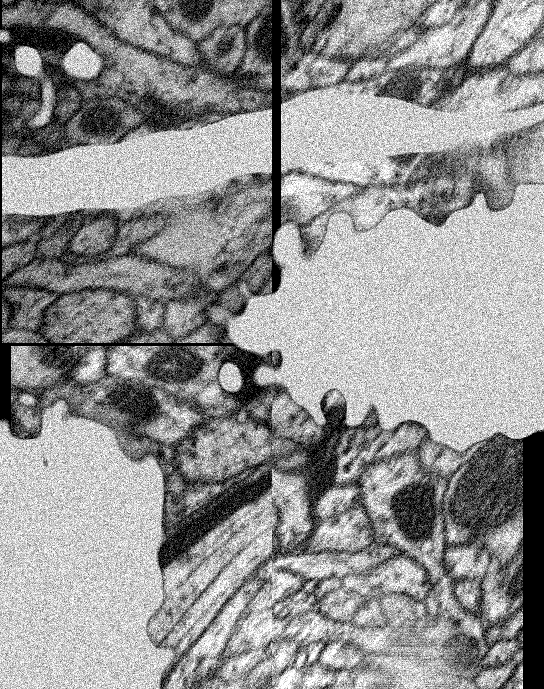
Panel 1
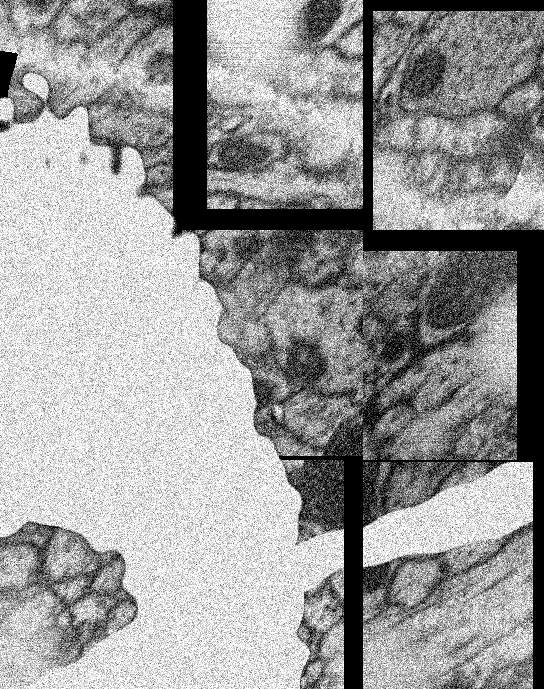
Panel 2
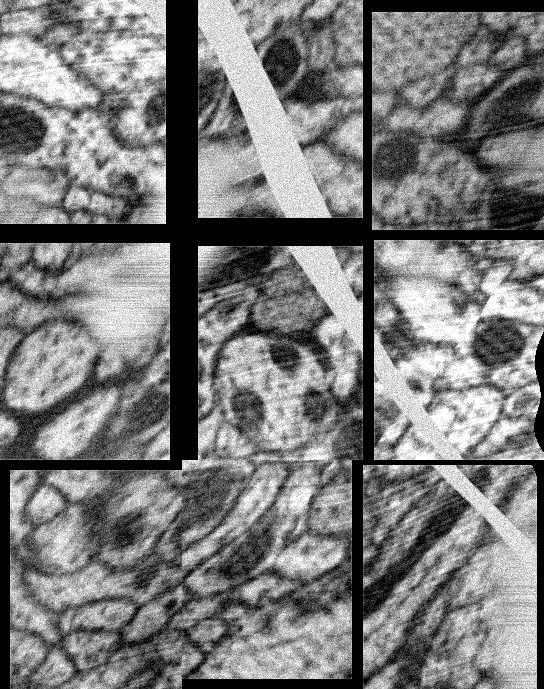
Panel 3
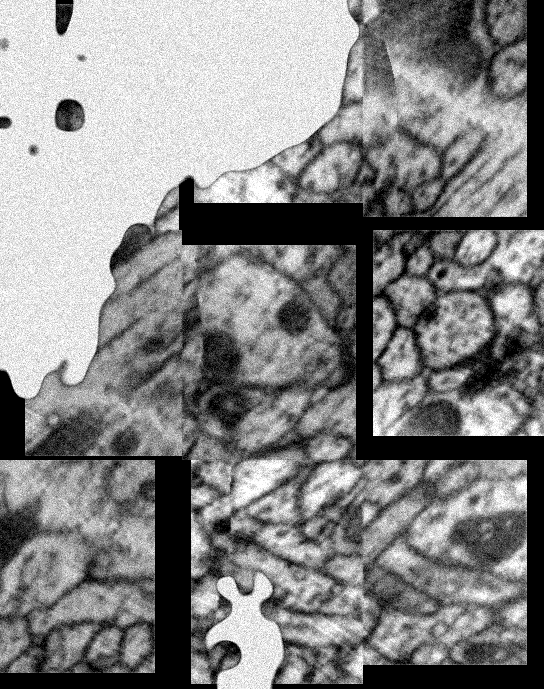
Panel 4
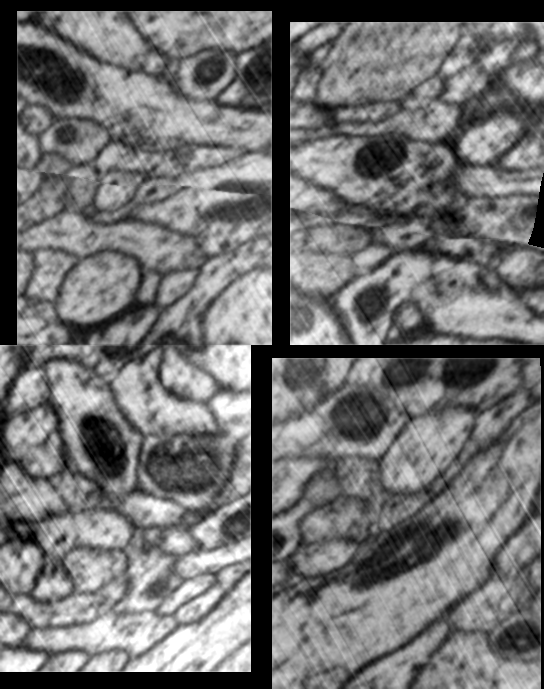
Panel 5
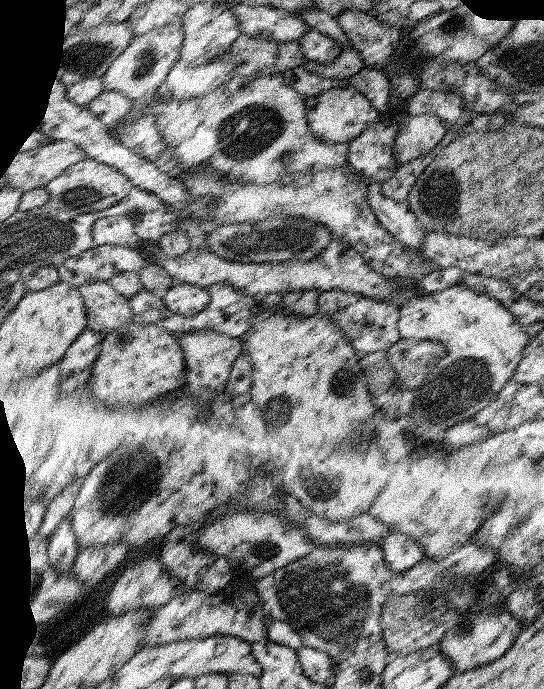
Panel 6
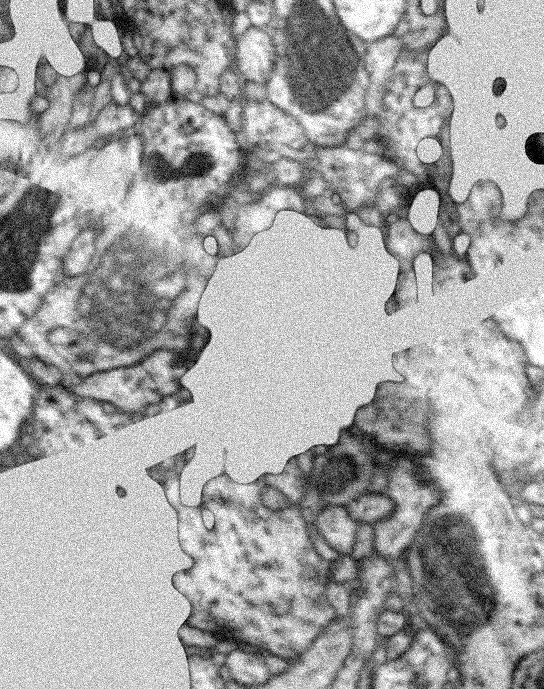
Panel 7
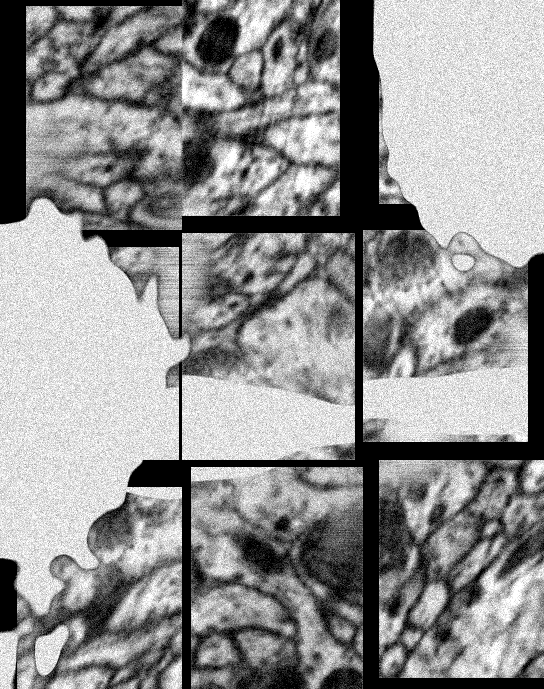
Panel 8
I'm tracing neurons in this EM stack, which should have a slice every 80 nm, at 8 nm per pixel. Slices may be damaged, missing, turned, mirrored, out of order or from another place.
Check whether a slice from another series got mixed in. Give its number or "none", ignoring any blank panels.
7

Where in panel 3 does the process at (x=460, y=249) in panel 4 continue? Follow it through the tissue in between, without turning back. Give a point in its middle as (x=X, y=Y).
(x=50, y=252)

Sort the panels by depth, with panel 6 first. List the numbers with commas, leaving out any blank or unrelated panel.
6, 4, 2, 8, 1, 5, 3

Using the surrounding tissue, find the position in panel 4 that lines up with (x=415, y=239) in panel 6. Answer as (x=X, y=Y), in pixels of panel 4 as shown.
(x=334, y=573)

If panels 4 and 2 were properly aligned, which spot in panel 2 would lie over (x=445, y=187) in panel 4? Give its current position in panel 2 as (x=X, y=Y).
(x=321, y=670)

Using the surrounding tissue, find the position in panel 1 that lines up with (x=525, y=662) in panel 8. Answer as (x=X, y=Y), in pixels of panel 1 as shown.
(x=182, y=652)

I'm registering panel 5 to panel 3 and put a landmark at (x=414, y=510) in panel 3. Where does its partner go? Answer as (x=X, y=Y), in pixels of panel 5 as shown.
(x=406, y=529)

